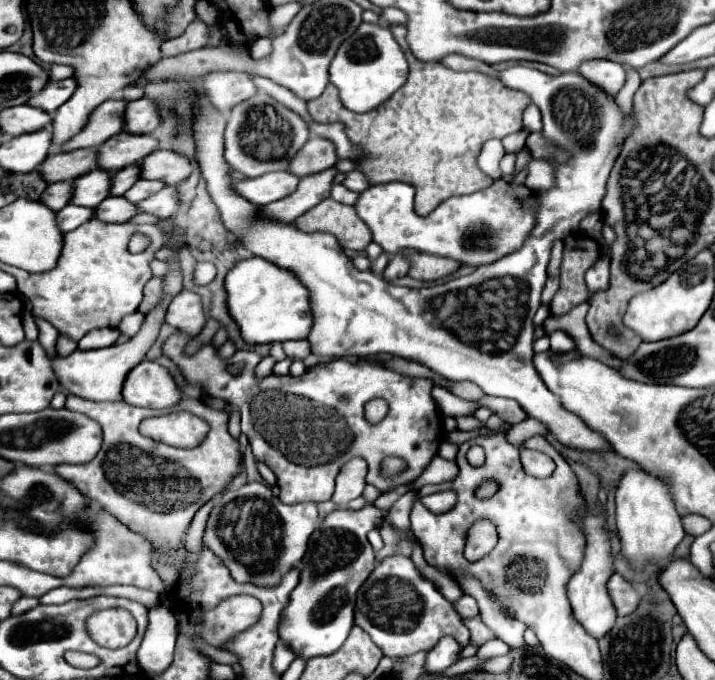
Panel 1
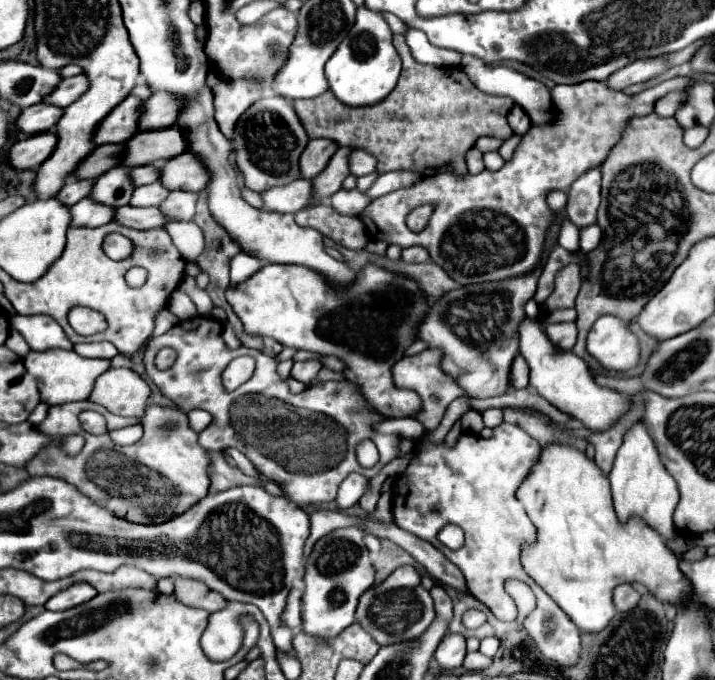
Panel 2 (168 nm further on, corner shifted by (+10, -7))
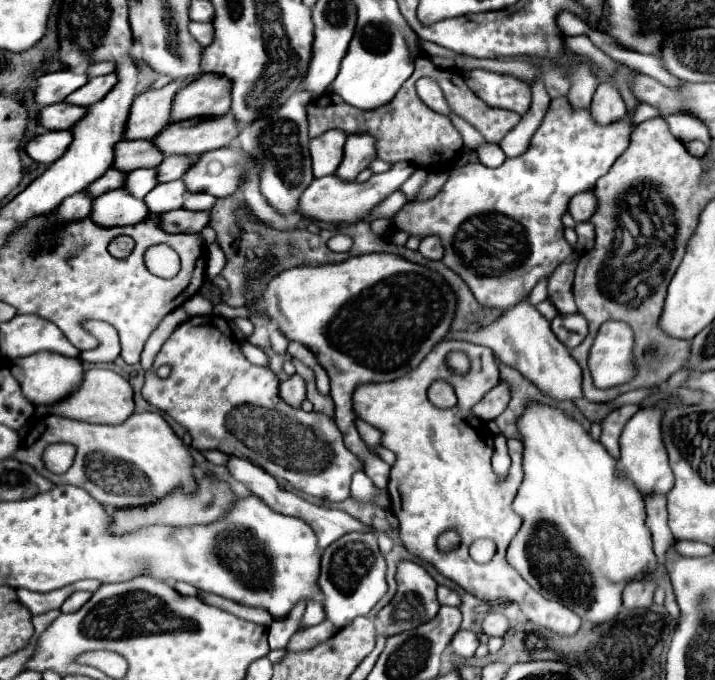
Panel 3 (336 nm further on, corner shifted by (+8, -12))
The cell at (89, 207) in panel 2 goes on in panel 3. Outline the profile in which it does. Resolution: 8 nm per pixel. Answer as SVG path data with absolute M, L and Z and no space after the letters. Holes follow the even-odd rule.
M111 190L103 196L95 198L91 220L99 226L129 226L145 220L149 216L149 208L145 200L131 196L127 190Z

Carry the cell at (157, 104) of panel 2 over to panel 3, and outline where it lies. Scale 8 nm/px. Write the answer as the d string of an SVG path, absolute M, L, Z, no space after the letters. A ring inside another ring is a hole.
M203 74L199 80L181 88L173 100L173 122L187 118L207 118L207 116L223 116L231 108L231 82L223 76Z

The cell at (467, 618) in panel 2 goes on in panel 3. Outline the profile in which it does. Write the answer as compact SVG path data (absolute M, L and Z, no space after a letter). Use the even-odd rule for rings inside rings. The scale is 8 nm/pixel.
M489 612L483 622L483 632L489 636L503 636L509 630L509 618L501 612Z

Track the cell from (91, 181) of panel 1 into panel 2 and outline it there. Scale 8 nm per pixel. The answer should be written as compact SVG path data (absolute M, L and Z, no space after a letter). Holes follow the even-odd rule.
M113 167L105 175L97 177L91 183L91 191L89 191L87 199L93 199L93 201L127 201L129 203L131 193L133 193L133 185L129 183L127 171L123 171L123 167Z

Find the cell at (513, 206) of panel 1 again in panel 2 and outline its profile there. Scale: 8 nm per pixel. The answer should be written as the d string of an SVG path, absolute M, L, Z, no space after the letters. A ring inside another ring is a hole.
M677 77L671 81L663 81L651 89L631 95L631 97L627 97L623 91L609 89L603 81L555 85L551 89L551 97L557 107L557 119L543 127L531 125L531 129L521 137L511 161L507 161L499 171L493 173L493 171L485 169L479 175L467 175L463 179L457 179L451 173L437 173L437 175L425 177L419 183L413 183L413 187L403 187L403 189L391 191L389 195L373 199L369 203L369 207L365 207L365 211L359 215L359 219L367 227L371 239L375 239L375 241L385 241L387 245L399 245L403 249L413 247L413 245L425 247L431 255L431 261L435 265L441 265L449 273L449 277L455 279L459 285L499 281L499 279L529 273L539 265L543 241L545 241L545 229L549 227L549 221L553 219L553 213L545 203L545 195L553 189L569 191L571 183L583 171L587 171L593 165L603 163L609 149L619 141L625 123L633 115L649 115L659 97L667 95L669 91L687 91L689 85L693 85L695 81L697 79L691 79L691 77ZM419 203L435 203L435 211L433 211L427 227L419 233L413 233L405 225L405 215L411 209L415 209Z

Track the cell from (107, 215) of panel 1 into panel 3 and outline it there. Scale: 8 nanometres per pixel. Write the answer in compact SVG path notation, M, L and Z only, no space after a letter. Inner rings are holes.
M173 210L163 214L161 226L165 232L201 232L207 226L207 212L191 212L191 210Z

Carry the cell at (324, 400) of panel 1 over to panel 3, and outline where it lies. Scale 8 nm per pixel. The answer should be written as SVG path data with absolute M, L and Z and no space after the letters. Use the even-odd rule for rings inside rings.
M209 314L209 316L193 316L193 318L189 318L189 320L185 320L185 322L183 322L183 324L181 324L181 326L177 326L177 328L175 328L175 332L173 332L173 334L171 334L171 336L169 336L169 338L167 338L167 340L165 340L165 344L163 344L163 346L161 346L161 350L159 350L159 354L157 354L157 356L155 356L155 362L153 362L153 370L151 370L151 372L147 372L147 374L145 374L145 386L143 386L143 390L141 390L141 394L143 394L143 398L145 398L145 400L147 400L147 402L149 402L149 404L153 404L153 406L157 406L157 408L159 408L159 410L163 410L163 412L165 412L165 414L169 414L169 416L171 416L171 418L173 418L173 420L175 420L175 422L179 422L179 424L181 424L181 426L183 426L183 428L185 428L185 430L187 430L187 432L189 432L189 434L191 434L191 438L193 438L193 442L191 442L191 446L193 446L193 448L195 448L195 450L221 450L221 452L225 452L225 454L235 454L235 456L239 456L239 458L245 458L245 460L251 460L251 462L253 462L253 464L257 464L257 466L259 466L259 468L263 468L263 470L265 470L265 472L269 472L269 474L271 474L271 476L273 476L273 478L285 478L285 480L287 480L287 482L289 482L289 484L291 484L291 486L293 486L293 488L297 488L297 490L303 490L303 492L307 492L307 494L311 494L311 496L317 496L317 498L327 498L327 500L331 500L331 502L343 502L343 500L345 500L345 498L349 498L349 486L351 486L351 476L353 476L353 474L355 474L355 472L357 472L357 470L363 470L363 464L361 464L361 460L359 460L359 458L357 458L357 456L353 456L353 454L351 454L351 452L349 452L349 450L347 450L347 448L345 448L345 444L343 444L343 436L341 436L341 434L339 434L339 430L337 430L337 424L335 424L335 420L331 420L331 418L327 418L327 416L325 416L325 414L317 414L317 412L303 412L303 410L297 410L297 408L291 408L291 406L289 406L289 404L285 404L285 402L283 402L283 400L281 400L281 396L279 396L279 380L277 380L277 376L275 376L275 374L273 374L273 372L271 372L271 370L269 370L269 368L261 368L261 366L255 366L255 364L251 364L251 362L249 362L249 360L247 360L247 358L245 358L245 356L243 356L243 352L241 352L241 344L239 344L239 340L237 340L237 338L235 338L235 336L233 336L233 332L231 332L231 328L229 328L229 326L227 326L227 320L225 320L225 318L223 318L223 316L217 316L217 314ZM163 364L167 364L167 366L171 366L171 374L169 374L169 378L165 378L165 380L161 380L161 378L157 378L157 376L155 376L155 372L153 372L153 370L155 370L155 368L159 368L159 366L163 366Z

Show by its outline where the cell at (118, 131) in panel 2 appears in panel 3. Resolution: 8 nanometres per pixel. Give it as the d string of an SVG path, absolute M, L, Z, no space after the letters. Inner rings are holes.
M189 76L187 80L173 80L159 90L147 90L139 94L131 106L131 116L127 120L127 140L151 140L167 124L171 124L171 100L177 88L183 88L197 80L199 76Z

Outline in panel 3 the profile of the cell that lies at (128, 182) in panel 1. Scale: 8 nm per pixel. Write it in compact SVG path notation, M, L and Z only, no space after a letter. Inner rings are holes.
M165 156L165 160L157 166L157 174L159 174L159 182L171 182L171 180L179 180L183 176L183 172L187 172L187 168L191 168L191 164L195 164L195 156Z

